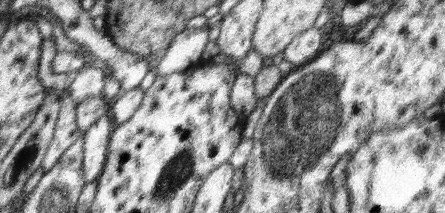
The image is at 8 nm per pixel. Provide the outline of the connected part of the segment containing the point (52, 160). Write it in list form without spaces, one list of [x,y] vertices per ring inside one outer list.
[[[69,87],[65,88],[61,95],[61,110],[56,122],[54,137],[40,165],[45,172],[59,161],[59,158],[71,145],[74,145],[75,141],[82,138],[81,130],[77,128],[76,123],[76,104],[69,97]]]

